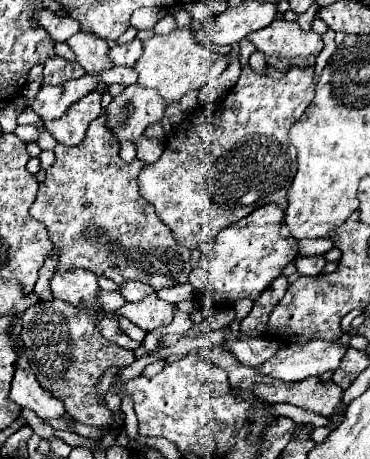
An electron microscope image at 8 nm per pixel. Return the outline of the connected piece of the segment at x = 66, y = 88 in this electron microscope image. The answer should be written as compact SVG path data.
M85 74L77 80L69 80L59 86L41 86L39 94L35 96L29 108L37 112L43 122L55 120L55 118L61 118L73 102L93 92L95 88L97 88L97 78L91 74Z

